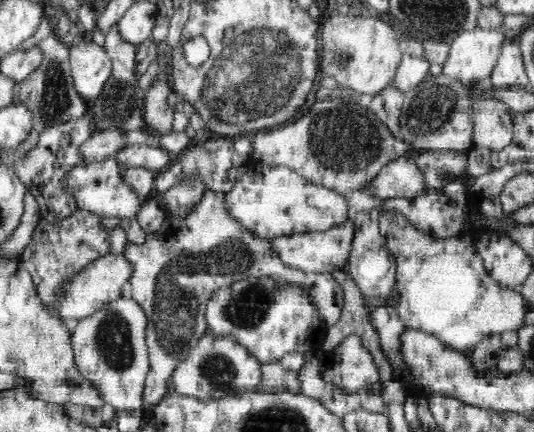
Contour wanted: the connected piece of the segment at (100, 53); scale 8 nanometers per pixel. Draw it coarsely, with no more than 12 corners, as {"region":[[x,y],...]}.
{"region":[[95,42],[69,48],[74,87],[87,103],[111,76]]}

